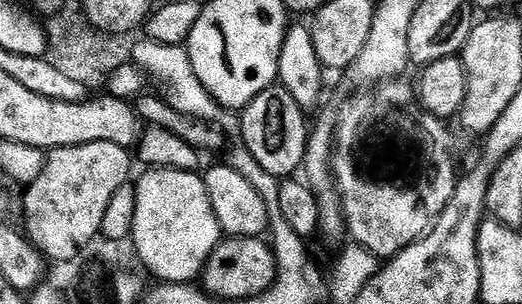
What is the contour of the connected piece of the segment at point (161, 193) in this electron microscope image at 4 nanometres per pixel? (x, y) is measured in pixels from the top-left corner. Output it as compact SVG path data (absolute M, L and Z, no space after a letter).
M160 167L142 173L139 183L134 184L137 217L133 217L130 237L139 254L139 262L164 284L190 284L193 281L190 279L200 278L203 266L221 242L219 222L209 205L202 174Z

